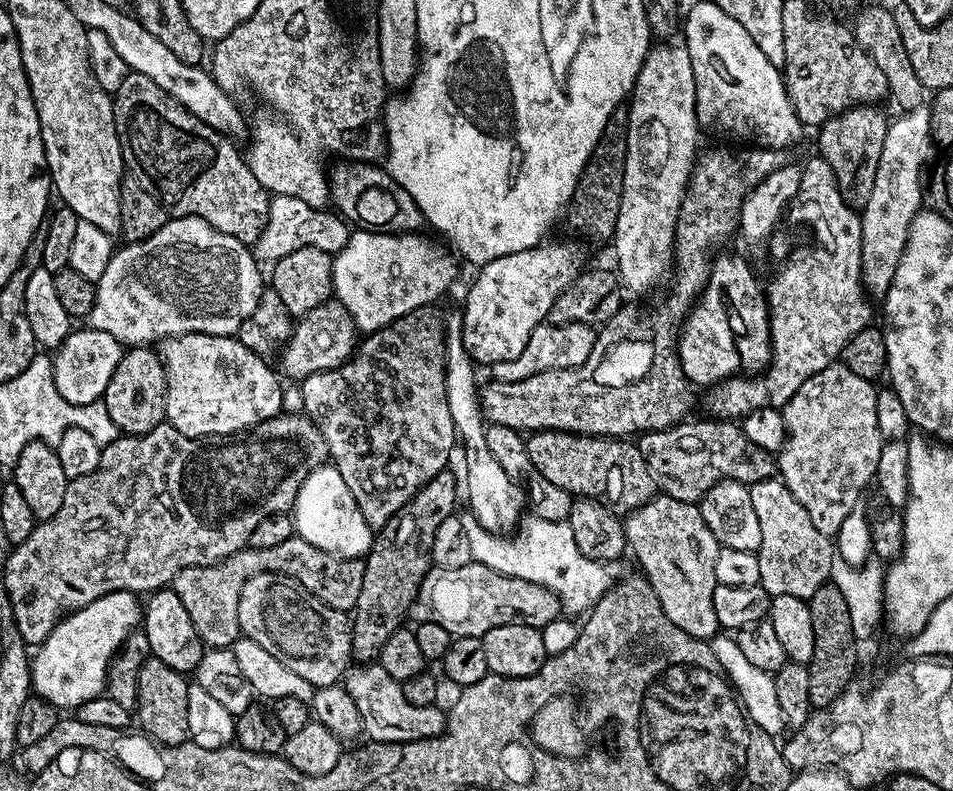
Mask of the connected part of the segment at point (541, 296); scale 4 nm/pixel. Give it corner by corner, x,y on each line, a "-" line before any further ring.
541,243
518,254
506,254
483,265
468,288
462,307
462,335
466,350
477,365
510,362
526,350
530,334
545,323
550,306
580,275
584,252
576,244

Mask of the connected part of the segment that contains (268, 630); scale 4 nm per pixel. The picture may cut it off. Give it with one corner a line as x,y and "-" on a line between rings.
253,571
248,581
240,587
238,622
241,633
247,639
258,642
262,650
274,654
274,658
278,658
282,666
290,666
290,670
294,670
298,678
306,678
306,682
310,682
313,689
339,685
353,663
352,625
349,617
339,612
337,608
323,604
313,592
303,588
293,576
279,572

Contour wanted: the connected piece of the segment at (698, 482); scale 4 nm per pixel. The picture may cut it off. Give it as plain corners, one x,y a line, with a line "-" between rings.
724,418
707,419
683,420
661,431
639,435
637,448
665,495
696,504
719,481
732,480
751,486
775,475
773,453
754,446
737,423

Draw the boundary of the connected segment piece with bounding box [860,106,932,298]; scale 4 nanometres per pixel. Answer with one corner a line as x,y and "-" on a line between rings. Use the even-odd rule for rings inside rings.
921,106
899,115
889,123
886,142
882,142
882,158
878,158
878,174
874,174
874,190
870,202
860,212
860,280
865,293
872,298
883,298
890,290
894,270
898,270
902,250
906,250
912,219
922,208
920,171
932,140
932,114

